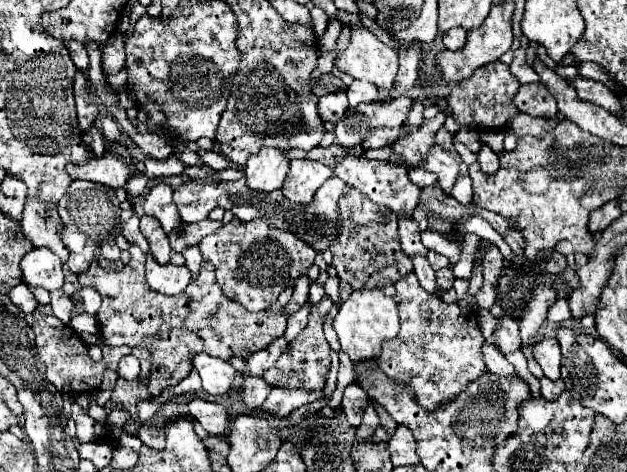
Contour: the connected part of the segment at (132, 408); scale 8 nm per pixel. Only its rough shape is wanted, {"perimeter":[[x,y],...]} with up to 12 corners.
{"perimeter":[[120,348],[144,364],[142,376],[118,378],[110,406],[126,410],[138,420],[136,404],[150,400],[150,352],[142,348]]}

